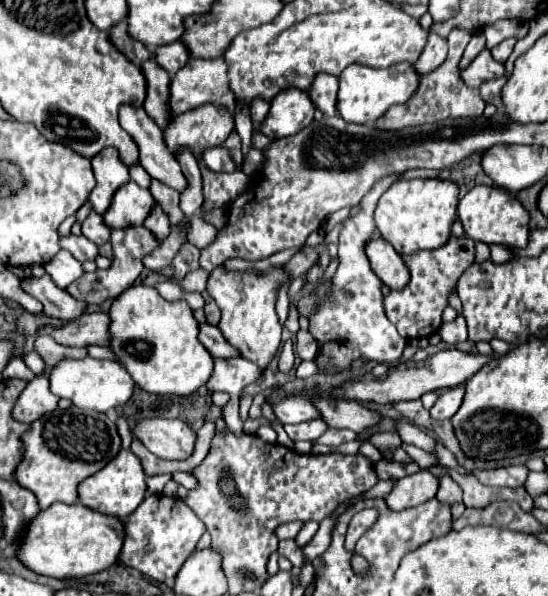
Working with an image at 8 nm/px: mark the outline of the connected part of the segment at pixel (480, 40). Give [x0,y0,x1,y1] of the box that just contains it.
[459,33,486,72]

